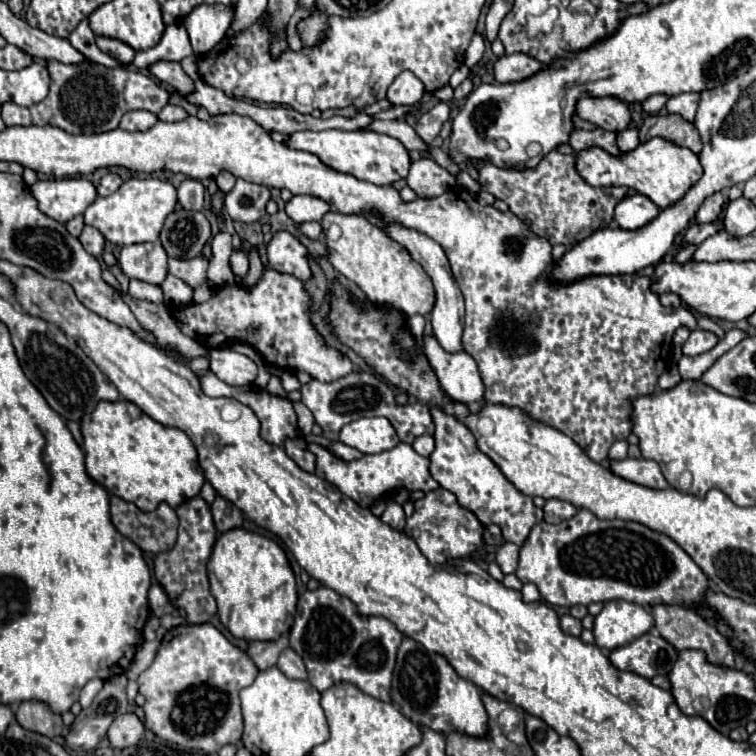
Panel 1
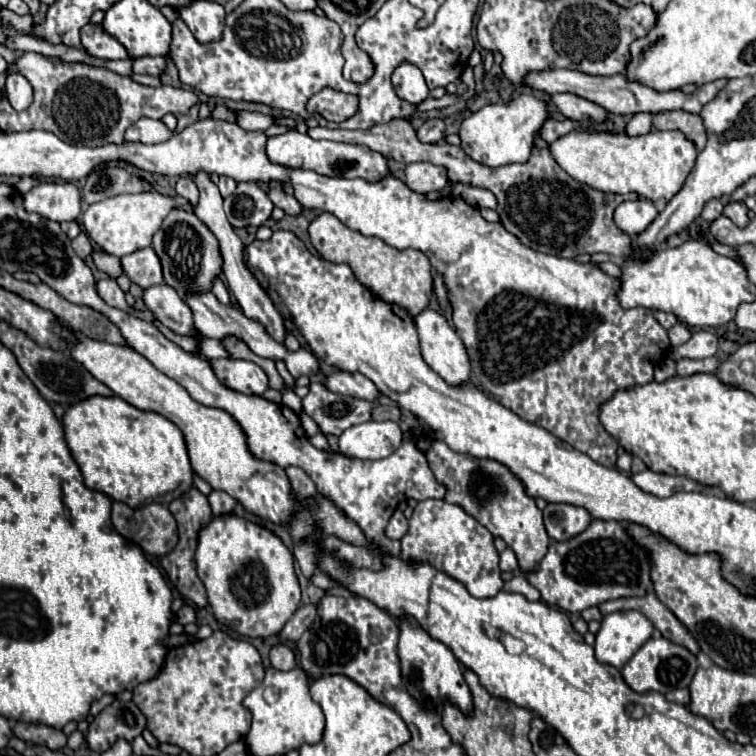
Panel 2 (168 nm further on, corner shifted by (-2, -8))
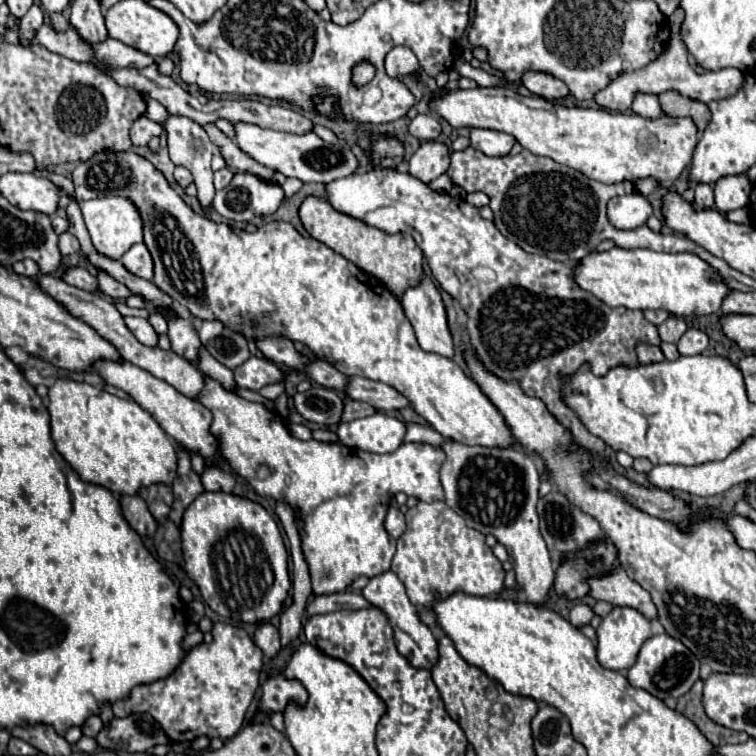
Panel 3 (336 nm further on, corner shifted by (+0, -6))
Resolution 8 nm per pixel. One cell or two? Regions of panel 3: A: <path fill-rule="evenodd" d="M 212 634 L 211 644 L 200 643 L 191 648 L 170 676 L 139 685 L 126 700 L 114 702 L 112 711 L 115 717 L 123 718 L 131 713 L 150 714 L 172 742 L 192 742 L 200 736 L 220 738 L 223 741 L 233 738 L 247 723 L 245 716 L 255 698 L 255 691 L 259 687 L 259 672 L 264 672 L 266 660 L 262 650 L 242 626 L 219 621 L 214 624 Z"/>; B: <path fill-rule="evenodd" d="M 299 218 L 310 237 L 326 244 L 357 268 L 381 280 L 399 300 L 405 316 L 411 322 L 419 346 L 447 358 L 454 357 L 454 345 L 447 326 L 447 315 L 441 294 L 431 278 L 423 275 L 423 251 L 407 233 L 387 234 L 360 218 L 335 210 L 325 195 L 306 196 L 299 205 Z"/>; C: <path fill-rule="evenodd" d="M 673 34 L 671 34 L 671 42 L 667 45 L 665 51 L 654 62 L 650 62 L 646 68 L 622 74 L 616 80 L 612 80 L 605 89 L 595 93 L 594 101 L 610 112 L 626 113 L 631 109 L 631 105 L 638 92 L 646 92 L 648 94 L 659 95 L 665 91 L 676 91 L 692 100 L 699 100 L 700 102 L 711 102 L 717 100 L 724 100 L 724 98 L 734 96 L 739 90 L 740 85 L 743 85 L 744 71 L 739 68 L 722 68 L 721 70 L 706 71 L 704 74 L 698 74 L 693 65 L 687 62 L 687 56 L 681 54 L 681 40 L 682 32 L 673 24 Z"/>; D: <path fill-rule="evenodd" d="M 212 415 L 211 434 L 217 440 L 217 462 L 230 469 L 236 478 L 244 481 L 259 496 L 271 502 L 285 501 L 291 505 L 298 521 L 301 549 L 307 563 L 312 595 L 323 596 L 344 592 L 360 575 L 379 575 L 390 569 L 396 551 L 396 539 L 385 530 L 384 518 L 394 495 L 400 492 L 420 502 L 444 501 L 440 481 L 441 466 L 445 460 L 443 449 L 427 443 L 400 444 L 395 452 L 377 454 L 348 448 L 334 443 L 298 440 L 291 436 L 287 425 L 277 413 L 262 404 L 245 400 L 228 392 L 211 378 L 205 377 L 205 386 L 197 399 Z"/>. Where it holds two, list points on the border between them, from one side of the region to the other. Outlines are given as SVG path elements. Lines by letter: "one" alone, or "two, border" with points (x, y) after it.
A: one
B: two, border (424, 276), (417, 283), (411, 285), (398, 299)
C: one
D: one

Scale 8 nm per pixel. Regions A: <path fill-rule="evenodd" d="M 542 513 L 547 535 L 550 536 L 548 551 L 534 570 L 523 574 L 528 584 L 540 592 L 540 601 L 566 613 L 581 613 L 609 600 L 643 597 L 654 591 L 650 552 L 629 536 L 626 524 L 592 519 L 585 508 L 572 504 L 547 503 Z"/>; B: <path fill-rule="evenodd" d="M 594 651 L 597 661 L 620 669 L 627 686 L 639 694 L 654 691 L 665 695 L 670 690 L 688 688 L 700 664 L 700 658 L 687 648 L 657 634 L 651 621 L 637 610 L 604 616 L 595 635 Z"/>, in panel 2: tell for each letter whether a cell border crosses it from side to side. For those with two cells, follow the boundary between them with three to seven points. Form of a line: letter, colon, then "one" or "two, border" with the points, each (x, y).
A: two, border (592, 519), (581, 531), (568, 539), (550, 539)
B: two, border (656, 633), (637, 651), (621, 669)

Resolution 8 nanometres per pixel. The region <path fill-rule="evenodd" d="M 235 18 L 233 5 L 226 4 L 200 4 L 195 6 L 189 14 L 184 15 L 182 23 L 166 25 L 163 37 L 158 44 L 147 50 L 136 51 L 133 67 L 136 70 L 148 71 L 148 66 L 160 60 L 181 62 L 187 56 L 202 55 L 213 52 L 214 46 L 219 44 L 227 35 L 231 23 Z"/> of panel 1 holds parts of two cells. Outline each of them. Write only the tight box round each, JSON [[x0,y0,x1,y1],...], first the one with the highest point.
[[182,4,235,55],[133,23,193,71]]

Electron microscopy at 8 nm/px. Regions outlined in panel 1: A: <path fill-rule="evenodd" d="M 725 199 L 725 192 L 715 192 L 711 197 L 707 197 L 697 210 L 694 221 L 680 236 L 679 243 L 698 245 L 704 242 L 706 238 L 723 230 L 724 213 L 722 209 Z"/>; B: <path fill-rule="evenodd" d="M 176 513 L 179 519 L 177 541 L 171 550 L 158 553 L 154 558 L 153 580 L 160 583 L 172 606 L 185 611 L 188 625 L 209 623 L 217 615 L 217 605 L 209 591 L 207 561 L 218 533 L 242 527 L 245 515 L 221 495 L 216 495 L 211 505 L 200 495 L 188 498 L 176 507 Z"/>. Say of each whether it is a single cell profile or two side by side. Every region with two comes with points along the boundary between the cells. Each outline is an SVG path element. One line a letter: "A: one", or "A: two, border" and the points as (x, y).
A: two, border (722, 211), (712, 221), (704, 223), (693, 222)
B: two, border (210, 505), (209, 509), (217, 533)

